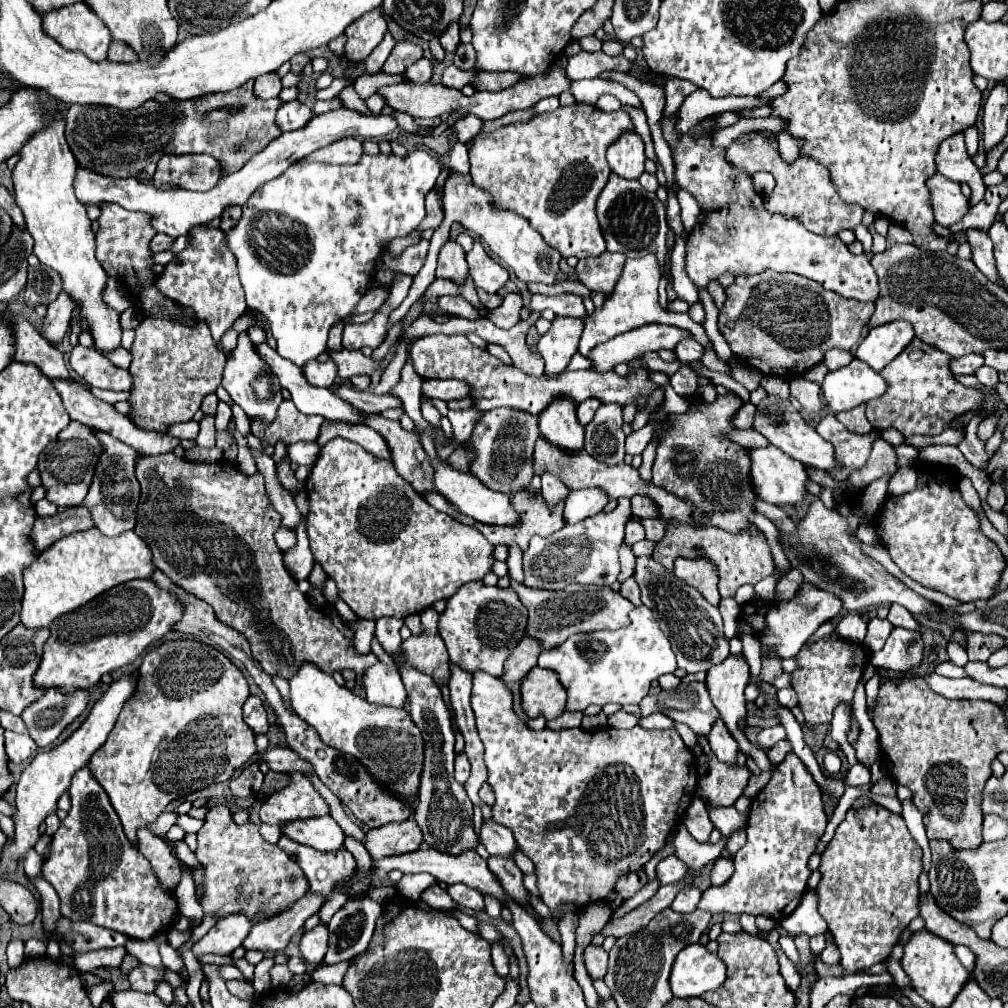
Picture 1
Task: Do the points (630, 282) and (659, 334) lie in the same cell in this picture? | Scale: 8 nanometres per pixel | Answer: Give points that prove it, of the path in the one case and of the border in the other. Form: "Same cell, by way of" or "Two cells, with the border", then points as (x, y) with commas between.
Two cells, with the border (587, 356), (597, 345), (605, 343), (605, 341), (621, 335), (621, 333), (626, 333), (651, 323), (680, 327), (689, 331), (690, 336)

